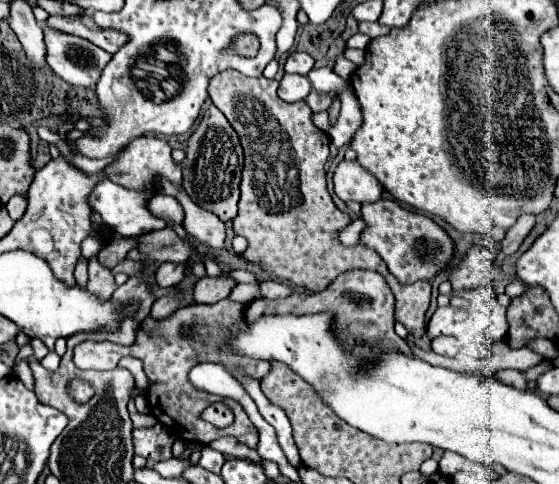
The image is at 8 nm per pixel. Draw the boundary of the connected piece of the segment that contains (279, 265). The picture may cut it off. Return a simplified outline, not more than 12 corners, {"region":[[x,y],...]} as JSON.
{"region":[[227,69],[209,98],[244,147],[242,261],[310,293],[380,273],[424,333],[430,283],[342,247],[330,139],[278,81]]}

